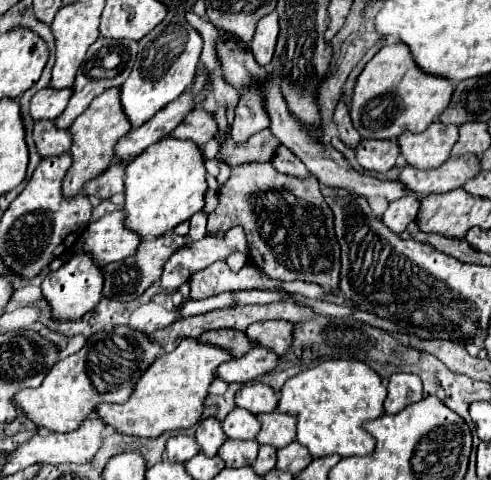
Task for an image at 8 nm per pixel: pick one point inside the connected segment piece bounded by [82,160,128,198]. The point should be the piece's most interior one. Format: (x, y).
(111, 181)

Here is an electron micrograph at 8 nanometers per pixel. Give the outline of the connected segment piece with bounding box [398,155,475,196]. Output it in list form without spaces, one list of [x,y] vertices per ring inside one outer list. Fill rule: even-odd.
[[[470,155],[448,158],[442,166],[432,170],[416,170],[414,166],[404,166],[398,180],[420,196],[428,196],[432,192],[448,192],[460,188],[475,176],[469,167],[470,160],[474,162],[473,158]]]

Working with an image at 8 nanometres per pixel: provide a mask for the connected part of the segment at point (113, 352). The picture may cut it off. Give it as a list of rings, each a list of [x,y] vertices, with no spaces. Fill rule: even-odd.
[[[108,326],[102,332],[96,332],[88,338],[86,346],[76,354],[56,362],[52,370],[46,374],[44,382],[38,388],[24,388],[16,394],[16,406],[40,428],[48,428],[52,432],[72,432],[76,430],[92,412],[96,412],[98,404],[102,402],[126,402],[140,376],[148,370],[148,366],[162,354],[162,346],[154,342],[148,334],[132,330],[130,326]]]

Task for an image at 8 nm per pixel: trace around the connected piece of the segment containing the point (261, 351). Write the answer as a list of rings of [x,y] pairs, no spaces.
[[[256,348],[240,358],[232,358],[224,364],[220,364],[220,370],[216,370],[220,380],[226,382],[252,382],[258,376],[264,376],[272,372],[280,362],[280,356],[276,356],[268,348]]]

